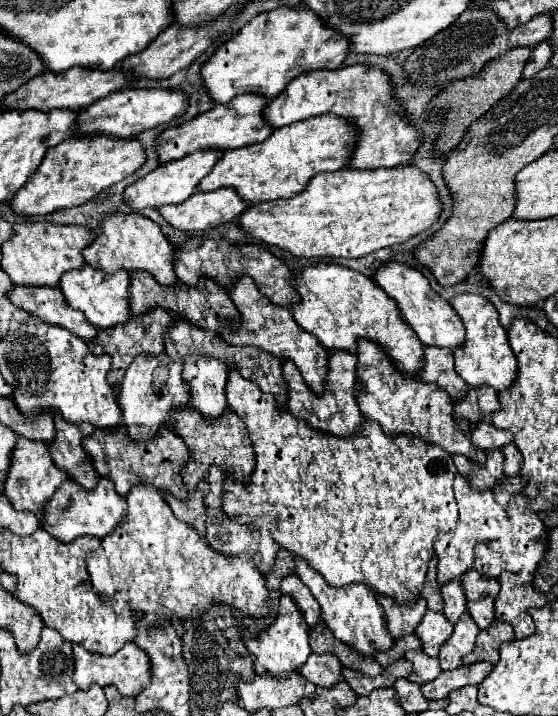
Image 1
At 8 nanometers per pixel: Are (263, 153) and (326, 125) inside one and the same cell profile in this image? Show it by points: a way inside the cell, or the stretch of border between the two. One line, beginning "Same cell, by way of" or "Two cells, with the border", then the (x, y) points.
Same cell, by way of (301, 163), (304, 153)

